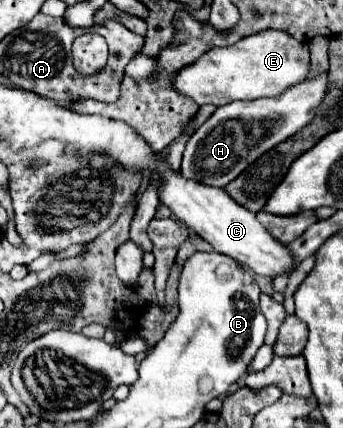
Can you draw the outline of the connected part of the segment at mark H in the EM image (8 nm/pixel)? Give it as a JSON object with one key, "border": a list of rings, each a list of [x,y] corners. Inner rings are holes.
{"border":[[[327,73],[309,77],[305,83],[293,85],[279,97],[271,99],[253,99],[253,101],[235,101],[219,107],[189,139],[181,163],[181,173],[185,179],[193,179],[203,185],[225,189],[247,165],[251,165],[265,151],[273,149],[277,143],[285,141],[289,135],[305,127],[321,99],[325,97]]]}

